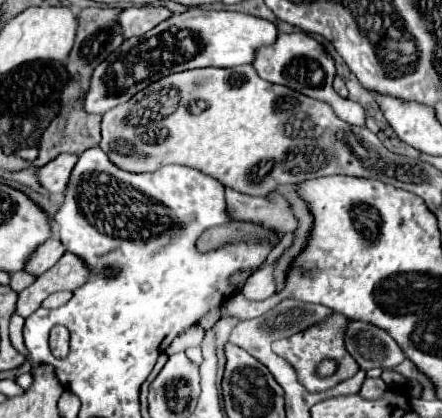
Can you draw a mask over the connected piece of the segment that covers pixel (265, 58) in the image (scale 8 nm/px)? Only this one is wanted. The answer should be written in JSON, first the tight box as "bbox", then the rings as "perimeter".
{"bbox":[252,33,364,125],"perimeter":[[[280,33],[272,45],[264,45],[256,51],[256,57],[254,57],[252,65],[264,81],[284,85],[284,87],[290,87],[290,89],[294,89],[302,95],[324,101],[334,109],[334,113],[342,121],[346,121],[350,125],[364,125],[362,105],[358,105],[350,99],[342,99],[332,89],[332,81],[334,81],[334,75],[336,75],[334,61],[332,61],[332,57],[326,55],[322,45],[318,41],[314,41],[310,35],[306,35],[306,33],[290,33],[290,35]]]}

